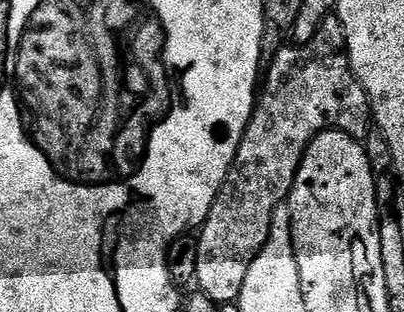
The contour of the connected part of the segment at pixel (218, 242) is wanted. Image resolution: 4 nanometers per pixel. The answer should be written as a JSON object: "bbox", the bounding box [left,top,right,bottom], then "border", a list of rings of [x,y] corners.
{"bbox":[209,16,372,296],"border":[[[336,16],[323,20],[315,38],[306,46],[283,45],[276,57],[269,59],[270,71],[265,71],[260,86],[260,97],[254,115],[240,140],[240,148],[230,165],[228,176],[210,209],[210,287],[209,293],[236,296],[244,288],[244,276],[252,268],[252,260],[260,256],[272,228],[272,216],[278,206],[290,197],[296,172],[306,155],[306,149],[317,134],[326,130],[357,132],[365,136],[372,129],[370,101],[358,77],[350,71],[350,58],[346,54],[344,28]]]}

